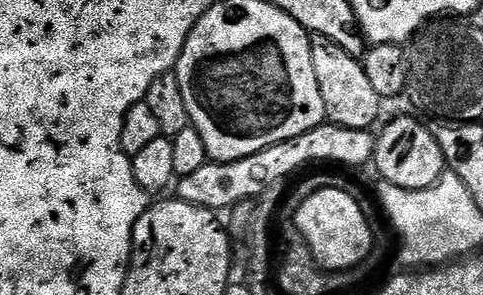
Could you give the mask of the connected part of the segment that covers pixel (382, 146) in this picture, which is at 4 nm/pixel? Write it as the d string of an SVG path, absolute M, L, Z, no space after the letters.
M396 118L383 123L384 131L375 135L376 152L374 167L383 181L407 190L430 188L446 172L446 163L438 140L434 140L431 129L416 118Z

